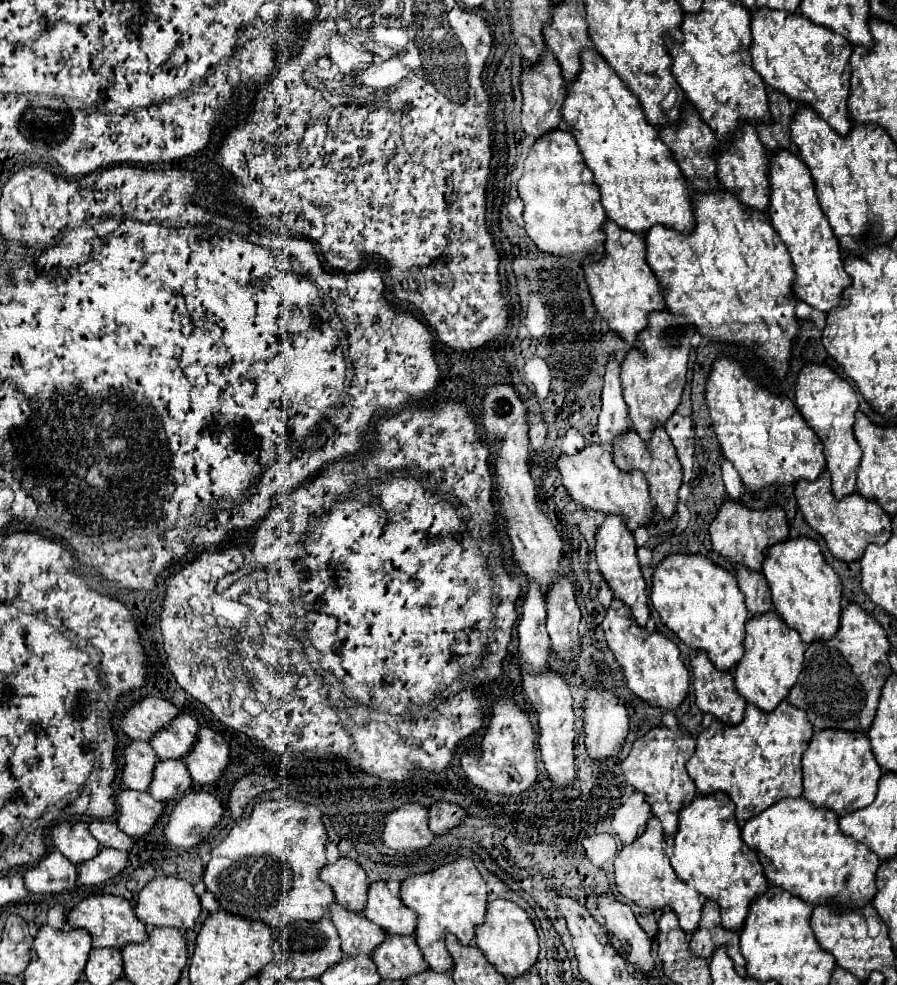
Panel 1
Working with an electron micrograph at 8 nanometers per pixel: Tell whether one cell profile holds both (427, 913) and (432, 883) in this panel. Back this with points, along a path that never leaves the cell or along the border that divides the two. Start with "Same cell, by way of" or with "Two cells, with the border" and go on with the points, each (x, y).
Same cell, by way of (433, 898)

